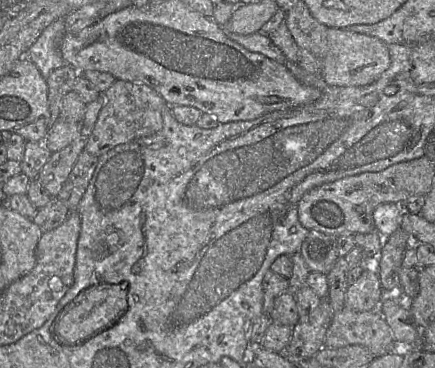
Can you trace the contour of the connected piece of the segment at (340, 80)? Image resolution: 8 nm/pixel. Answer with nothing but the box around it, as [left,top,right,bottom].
[322,29,390,86]

